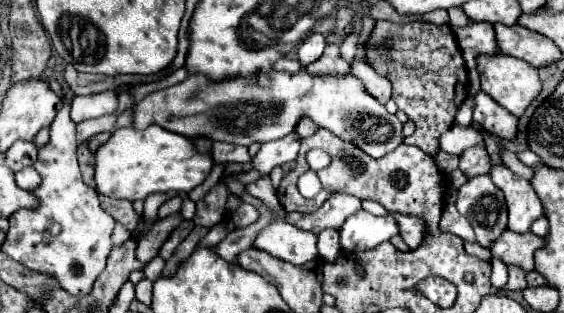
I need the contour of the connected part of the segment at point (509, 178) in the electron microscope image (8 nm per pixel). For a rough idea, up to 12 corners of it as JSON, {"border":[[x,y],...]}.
{"border":[[506,166],[490,170],[508,204],[508,228],[530,232],[544,216],[528,180]]}

